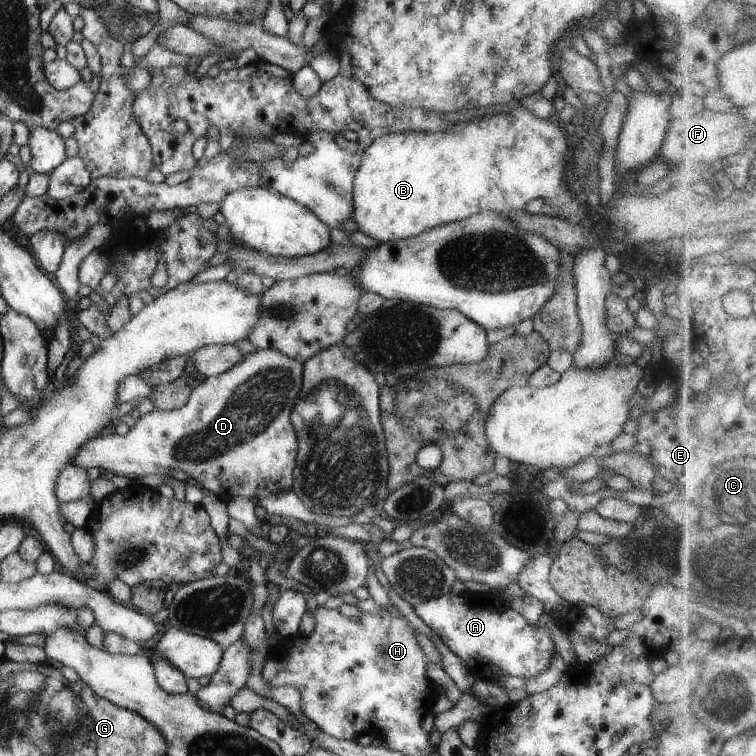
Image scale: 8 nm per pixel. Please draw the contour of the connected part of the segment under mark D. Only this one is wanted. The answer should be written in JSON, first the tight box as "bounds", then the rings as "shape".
{"bounds":[72,349,303,505],"shape":[[[262,349],[257,350],[254,353],[246,353],[246,356],[236,364],[219,375],[205,378],[204,381],[198,383],[195,389],[190,393],[189,399],[184,406],[171,411],[152,410],[142,414],[140,418],[134,420],[135,424],[130,427],[130,431],[125,436],[120,435],[107,435],[103,437],[101,434],[94,438],[88,439],[88,442],[84,442],[80,446],[78,452],[74,452],[74,458],[72,458],[72,464],[74,466],[82,466],[84,470],[89,468],[101,468],[106,469],[109,472],[118,474],[118,476],[125,476],[131,479],[138,478],[140,476],[150,476],[150,474],[158,474],[168,472],[168,470],[182,470],[186,472],[189,478],[189,482],[200,487],[206,493],[216,494],[223,500],[228,501],[233,498],[247,498],[255,505],[260,505],[260,502],[264,498],[270,498],[270,494],[278,496],[278,494],[286,494],[288,490],[292,490],[293,472],[296,466],[296,457],[298,452],[298,440],[294,425],[292,424],[290,413],[295,406],[296,399],[298,398],[301,384],[303,379],[303,363],[286,356],[278,352],[278,350]]]}

